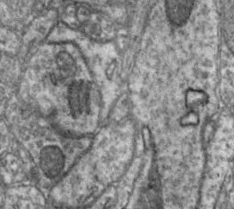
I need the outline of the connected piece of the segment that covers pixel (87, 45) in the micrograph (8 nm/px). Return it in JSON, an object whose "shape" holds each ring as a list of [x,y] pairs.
{"shape":[[[62,21],[57,22],[45,41],[48,43],[73,43],[78,47],[101,95],[100,122],[101,124],[108,122],[110,112],[115,102],[125,91],[125,83],[120,78],[122,53],[118,50],[115,41],[95,41],[89,38],[81,29],[71,29]]]}

